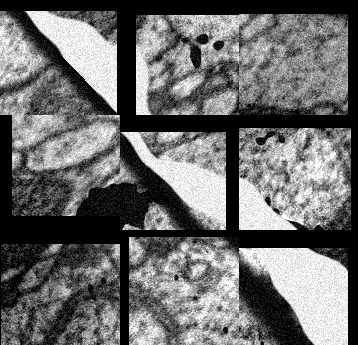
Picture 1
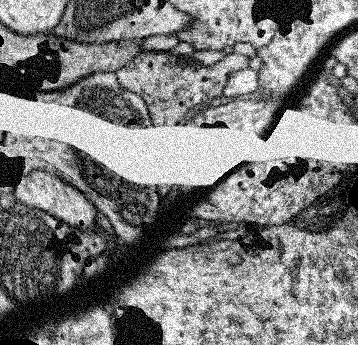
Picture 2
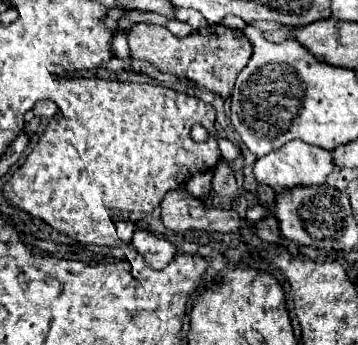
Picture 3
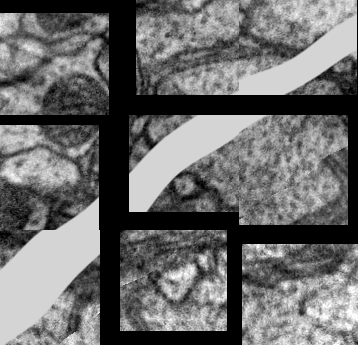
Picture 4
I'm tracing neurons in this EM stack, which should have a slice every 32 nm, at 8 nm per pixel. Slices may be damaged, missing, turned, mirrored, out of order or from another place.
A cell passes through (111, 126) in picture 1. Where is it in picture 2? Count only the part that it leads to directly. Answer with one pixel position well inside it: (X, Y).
(67, 203)

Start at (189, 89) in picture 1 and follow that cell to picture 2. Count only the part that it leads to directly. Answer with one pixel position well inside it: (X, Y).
(208, 58)

